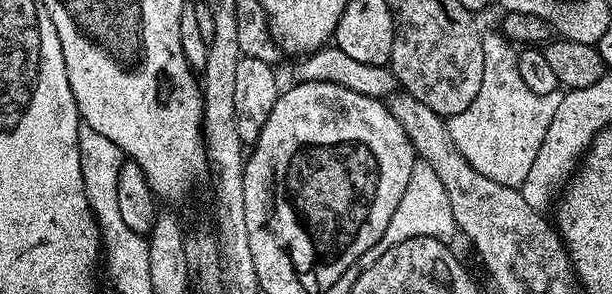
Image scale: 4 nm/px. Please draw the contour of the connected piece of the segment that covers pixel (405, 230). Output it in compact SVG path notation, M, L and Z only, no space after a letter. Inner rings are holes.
M414 164L411 179L407 183L407 191L403 191L403 199L399 199L399 207L395 207L395 215L391 215L391 223L387 223L387 231L383 231L375 247L371 247L361 256L356 268L363 270L371 267L371 263L375 263L375 259L379 259L383 251L395 247L395 243L403 243L406 239L416 237L434 237L448 242L452 233L455 233L455 226L451 215L451 199L447 197L443 183L432 173L428 165Z

